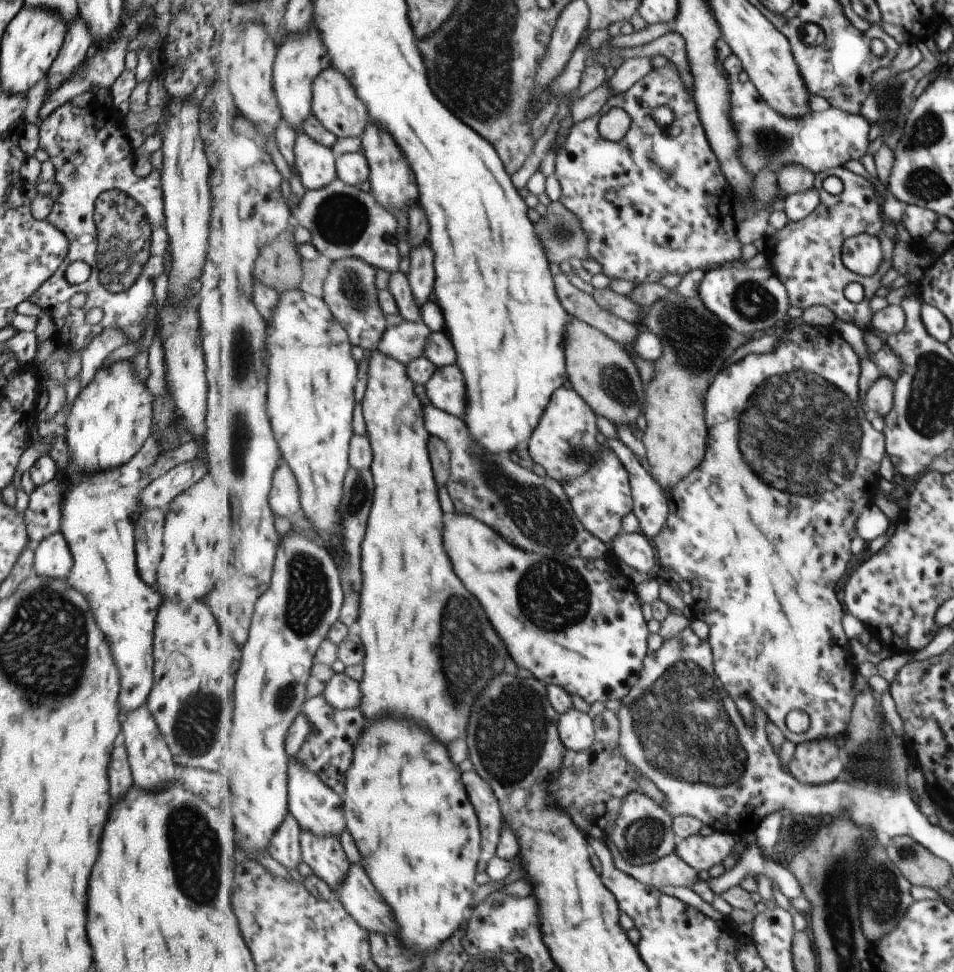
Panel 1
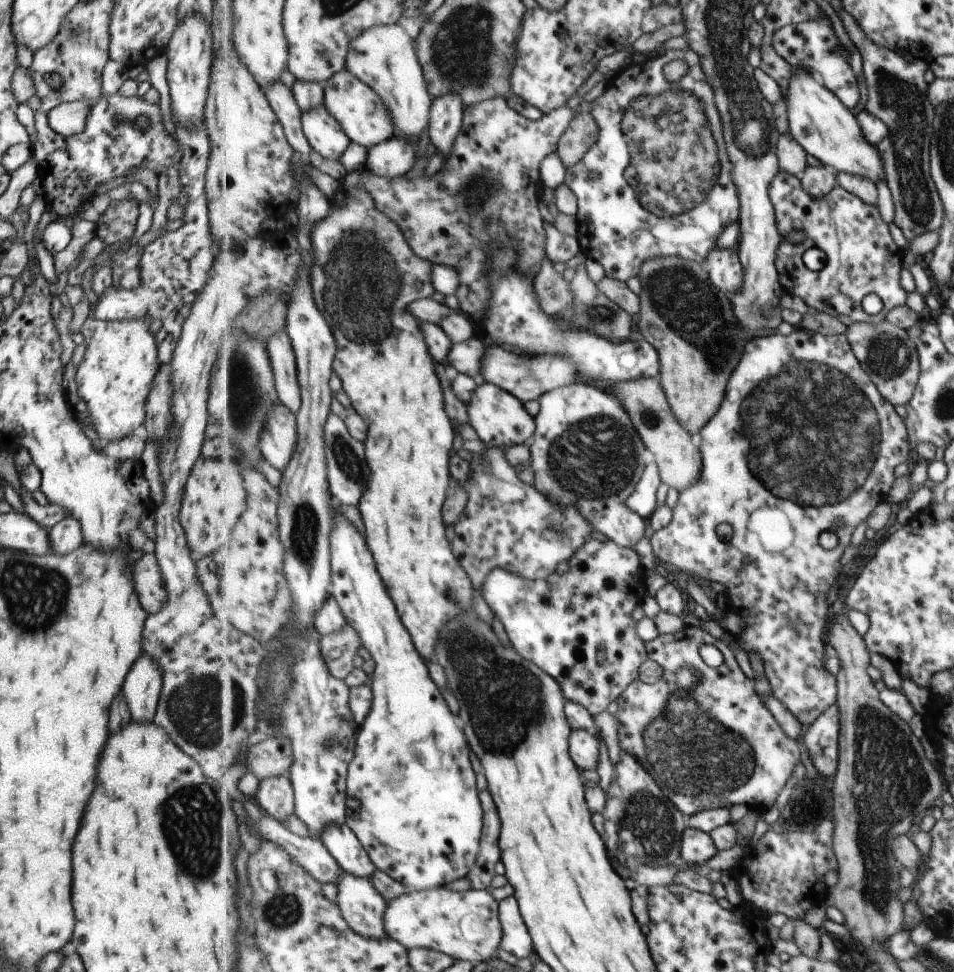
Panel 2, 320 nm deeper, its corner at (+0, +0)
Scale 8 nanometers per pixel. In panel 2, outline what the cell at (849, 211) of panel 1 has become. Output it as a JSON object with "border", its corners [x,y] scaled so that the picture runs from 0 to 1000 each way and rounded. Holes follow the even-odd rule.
{"border":[[[821,174],[811,181],[806,190],[818,242],[825,243],[831,237],[841,237],[845,241],[845,247],[836,253],[820,246],[813,261],[817,280],[830,288],[832,295],[829,300],[838,305],[850,319],[881,326],[887,334],[895,331],[928,330],[930,321],[947,314],[951,302],[942,294],[945,262],[943,256],[936,251],[923,218],[918,212],[908,209],[879,189],[863,204],[852,204],[838,182]],[[848,255],[862,257],[867,265],[860,279],[850,279],[842,272],[842,261]],[[882,301],[894,309],[894,319],[890,324],[881,324],[871,313],[871,307]],[[911,302],[918,302],[926,311],[925,319],[918,324],[911,324],[905,319],[903,311]]]}

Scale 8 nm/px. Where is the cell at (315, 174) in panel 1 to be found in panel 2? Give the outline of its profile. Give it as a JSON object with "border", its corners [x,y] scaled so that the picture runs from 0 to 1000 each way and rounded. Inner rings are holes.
{"border":[[[341,107],[317,114],[317,127],[327,152],[339,163],[355,165],[370,148],[369,142]]]}

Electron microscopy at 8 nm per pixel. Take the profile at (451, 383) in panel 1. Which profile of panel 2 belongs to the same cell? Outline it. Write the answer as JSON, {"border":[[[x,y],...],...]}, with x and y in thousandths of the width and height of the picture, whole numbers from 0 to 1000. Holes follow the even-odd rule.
{"border":[[[502,393],[500,401],[487,415],[492,436],[510,460],[531,462],[540,457],[551,458],[562,445],[562,429],[557,429],[547,412],[517,394]]]}

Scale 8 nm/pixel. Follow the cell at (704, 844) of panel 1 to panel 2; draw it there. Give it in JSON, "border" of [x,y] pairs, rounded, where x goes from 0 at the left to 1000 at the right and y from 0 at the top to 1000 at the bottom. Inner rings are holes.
{"border":[[[720,850],[715,865],[715,883],[721,891],[743,887],[754,877],[744,857]]]}

